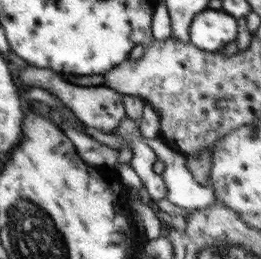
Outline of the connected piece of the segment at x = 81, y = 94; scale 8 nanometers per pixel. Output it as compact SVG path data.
M31 64L24 69L20 69L20 71L18 76L22 79L22 82L30 87L42 88L52 96L56 96L68 109L71 109L85 126L110 134L116 132L120 123L126 117L123 105L124 96L108 87L103 85L92 87L75 85L62 80L62 76L56 74L52 69L40 68Z

